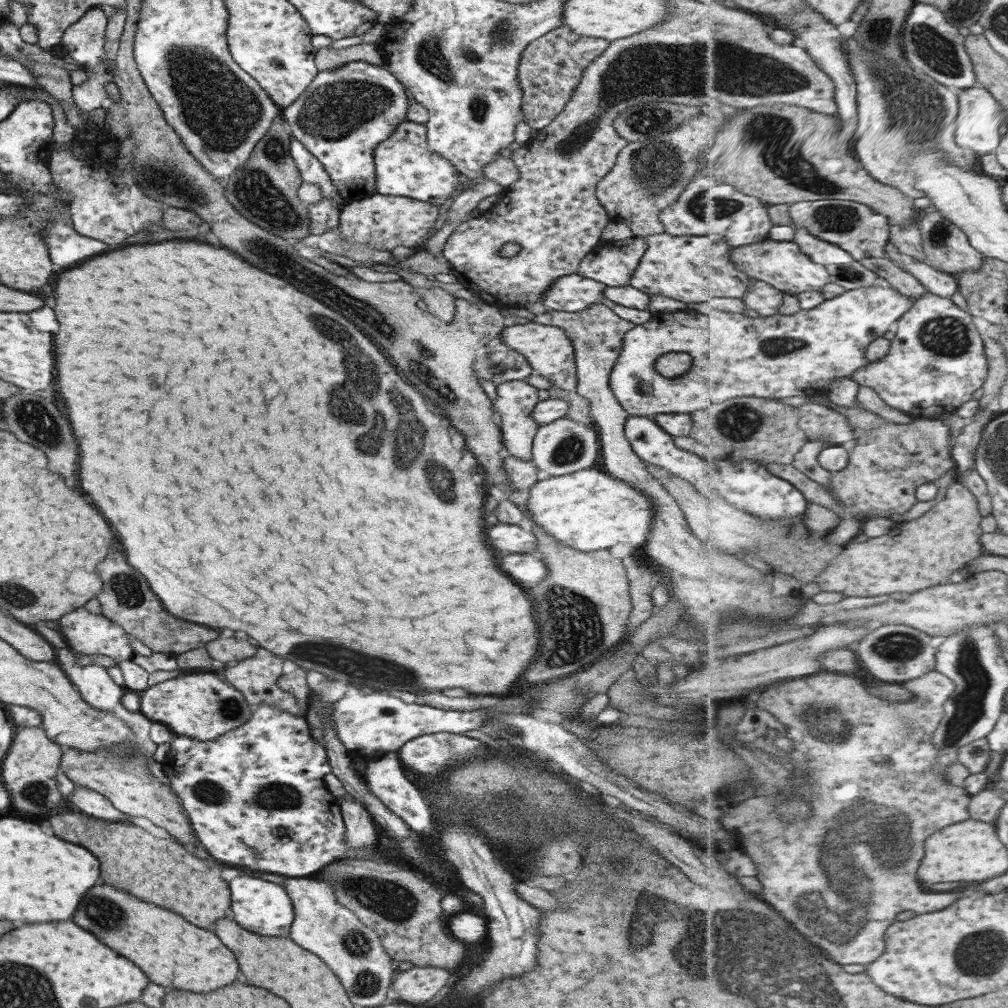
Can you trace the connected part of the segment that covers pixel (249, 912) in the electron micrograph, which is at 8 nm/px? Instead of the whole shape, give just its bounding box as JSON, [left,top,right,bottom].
[230,876,294,936]

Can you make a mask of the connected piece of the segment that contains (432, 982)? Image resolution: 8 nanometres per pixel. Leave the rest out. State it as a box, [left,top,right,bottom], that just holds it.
[393,965,450,1004]

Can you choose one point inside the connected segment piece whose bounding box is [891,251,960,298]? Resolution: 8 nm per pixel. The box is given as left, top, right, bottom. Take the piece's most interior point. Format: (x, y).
(945, 285)

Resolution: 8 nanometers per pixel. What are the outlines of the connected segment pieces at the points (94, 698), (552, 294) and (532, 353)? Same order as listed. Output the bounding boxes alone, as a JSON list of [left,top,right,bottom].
[[55,649,126,712],[541,273,606,312],[501,322,577,391]]

